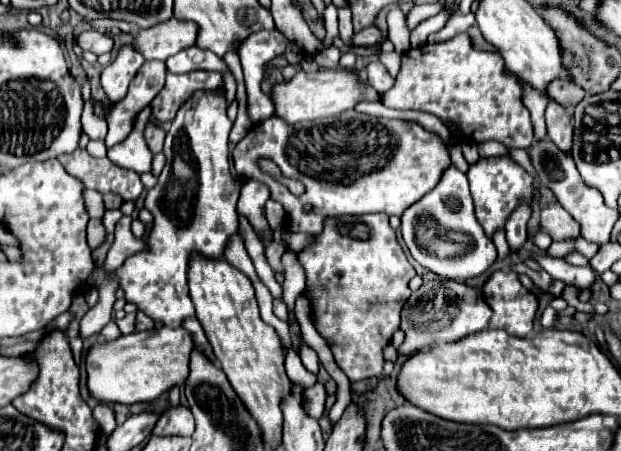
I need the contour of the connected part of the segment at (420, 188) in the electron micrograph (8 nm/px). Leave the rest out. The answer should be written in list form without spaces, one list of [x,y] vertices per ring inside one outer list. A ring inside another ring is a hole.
[[[346,110],[340,116],[312,120],[312,122],[298,122],[298,124],[286,124],[282,118],[272,116],[264,122],[258,122],[256,128],[250,130],[246,138],[236,144],[236,148],[232,150],[232,160],[238,176],[248,180],[260,180],[270,188],[272,198],[278,200],[286,210],[288,230],[306,232],[306,234],[322,232],[324,218],[328,216],[344,216],[344,214],[360,216],[370,212],[386,212],[388,216],[402,216],[402,212],[410,204],[426,196],[426,192],[430,192],[430,188],[438,184],[438,180],[442,178],[442,172],[446,172],[446,168],[452,166],[448,146],[438,134],[422,128],[416,122],[374,118],[374,116],[360,114],[356,110]],[[262,158],[272,160],[280,168],[284,178],[302,182],[306,188],[304,196],[294,196],[286,184],[278,182],[272,174],[264,172],[258,166],[258,160]],[[306,204],[312,204],[314,210],[304,212]]]

